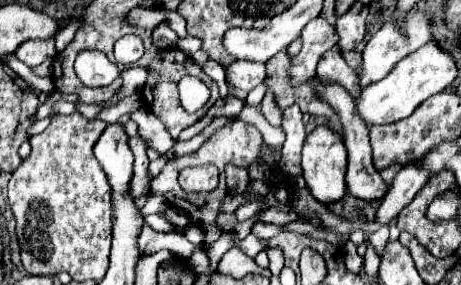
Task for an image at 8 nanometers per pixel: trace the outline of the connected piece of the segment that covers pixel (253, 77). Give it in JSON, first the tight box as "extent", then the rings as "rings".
{"extent":[226,61,266,91],"rings":[[[234,61],[226,67],[226,81],[234,89],[240,91],[252,91],[266,79],[266,67],[264,63],[254,61]]]}

